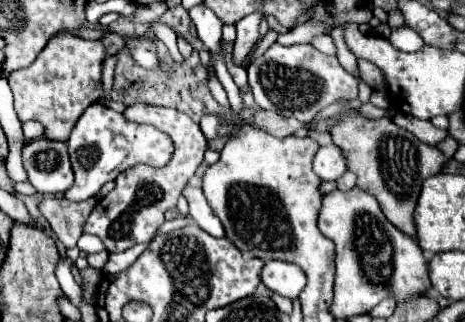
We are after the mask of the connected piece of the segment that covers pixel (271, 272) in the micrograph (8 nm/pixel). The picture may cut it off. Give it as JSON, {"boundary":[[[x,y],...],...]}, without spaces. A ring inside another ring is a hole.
{"boundary":[[[285,261],[265,263],[260,280],[269,291],[289,299],[297,299],[305,287],[305,273],[297,265]]]}

